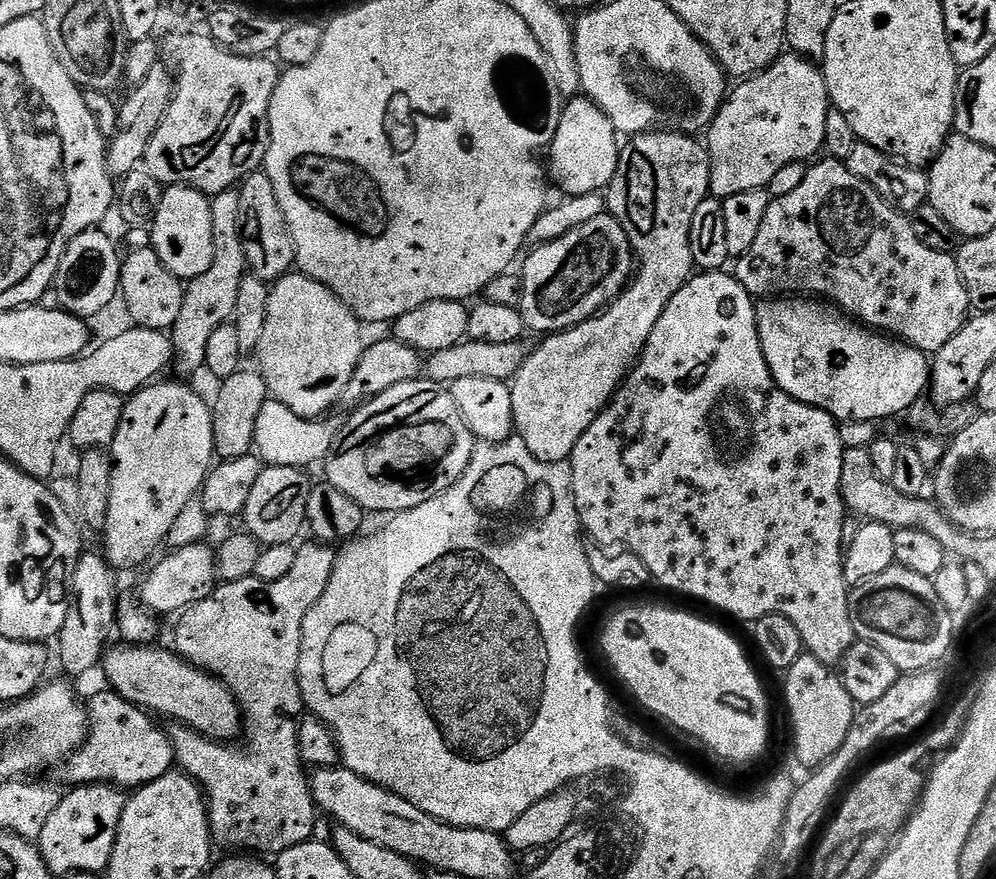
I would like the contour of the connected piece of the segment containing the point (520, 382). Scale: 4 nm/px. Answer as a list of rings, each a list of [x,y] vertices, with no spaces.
[[[642,132],[620,148],[616,173],[606,189],[606,208],[622,226],[626,238],[632,243],[634,260],[638,267],[628,287],[600,313],[564,332],[549,335],[535,349],[529,351],[522,366],[510,381],[514,402],[514,432],[526,442],[526,450],[547,464],[563,464],[571,457],[574,446],[586,430],[608,405],[617,388],[624,383],[629,372],[639,361],[646,342],[658,326],[658,318],[666,310],[670,298],[678,294],[692,279],[694,265],[690,250],[690,222],[694,210],[710,196],[710,170],[705,145],[688,134],[675,132]]]

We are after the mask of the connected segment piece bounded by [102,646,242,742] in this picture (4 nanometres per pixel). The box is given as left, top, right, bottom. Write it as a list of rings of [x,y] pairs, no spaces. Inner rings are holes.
[[[120,646],[124,648],[109,647],[105,651],[102,661],[104,676],[109,680],[111,691],[116,692],[122,698],[129,700],[131,704],[139,704],[141,708],[157,717],[169,716],[176,720],[183,727],[192,728],[196,732],[202,733],[209,740],[221,742],[232,742],[241,735],[242,713],[240,704],[236,700],[236,695],[227,688],[224,683],[210,672],[202,668],[195,668],[192,664],[187,664],[175,651],[157,646]]]

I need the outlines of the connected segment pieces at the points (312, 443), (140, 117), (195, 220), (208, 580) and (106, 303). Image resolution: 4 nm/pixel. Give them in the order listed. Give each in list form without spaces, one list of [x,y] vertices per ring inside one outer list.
[[[270,398],[258,412],[257,425],[254,432],[255,442],[253,444],[255,455],[258,456],[263,465],[272,468],[299,468],[304,470],[310,468],[312,464],[319,465],[323,463],[336,440],[337,434],[341,432],[342,426],[348,421],[349,415],[347,413],[338,413],[334,412],[317,420],[305,418],[294,414],[284,403]]]
[[[158,62],[154,70],[150,70],[150,74],[146,74],[146,78],[142,78],[142,82],[131,89],[132,93],[125,98],[124,104],[122,100],[118,108],[116,132],[106,144],[110,177],[123,178],[141,167],[146,150],[150,146],[150,138],[154,138],[172,100],[173,87],[173,73],[168,73],[164,64]]]
[[[168,186],[160,193],[160,205],[150,225],[150,247],[162,258],[162,266],[181,282],[198,278],[214,262],[214,229],[210,223],[210,199],[196,188]]]
[[[204,542],[191,544],[171,549],[167,553],[169,556],[161,555],[147,569],[147,571],[149,570],[148,577],[140,584],[139,603],[153,614],[161,612],[162,615],[168,616],[171,612],[173,614],[179,613],[194,602],[202,602],[202,598],[209,596],[212,589],[218,584],[217,553],[212,548],[208,549],[206,545],[207,543]]]
[[[99,227],[86,230],[66,246],[66,254],[62,254],[60,265],[56,271],[54,281],[55,303],[69,312],[72,316],[89,318],[104,312],[112,304],[112,299],[117,299],[120,291],[120,265],[122,252],[116,249],[116,244],[100,232]]]

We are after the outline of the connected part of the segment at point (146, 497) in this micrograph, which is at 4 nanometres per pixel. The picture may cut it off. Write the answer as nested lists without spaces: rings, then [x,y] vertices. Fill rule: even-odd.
[[[168,380],[165,384],[152,382],[135,395],[129,395],[124,405],[120,429],[110,445],[113,463],[112,485],[110,510],[106,514],[106,526],[102,533],[104,539],[102,555],[116,570],[136,568],[144,563],[147,565],[161,551],[160,544],[162,548],[170,530],[174,530],[178,514],[186,510],[191,500],[197,499],[209,472],[214,467],[216,447],[209,401],[204,401],[188,382],[176,380]]]

